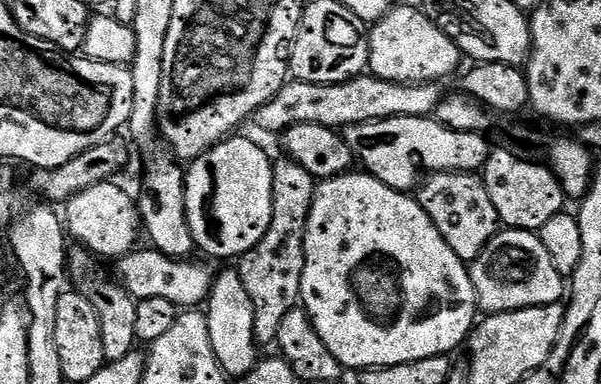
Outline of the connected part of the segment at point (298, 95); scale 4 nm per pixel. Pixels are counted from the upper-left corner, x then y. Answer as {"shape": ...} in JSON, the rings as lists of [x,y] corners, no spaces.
{"shape":[[[374,76],[350,78],[337,84],[313,84],[289,80],[253,115],[267,134],[282,135],[297,124],[317,124],[332,128],[360,126],[366,122],[380,122],[386,118],[426,118],[434,115],[441,101],[440,87],[435,84],[404,84],[386,82]]]}

